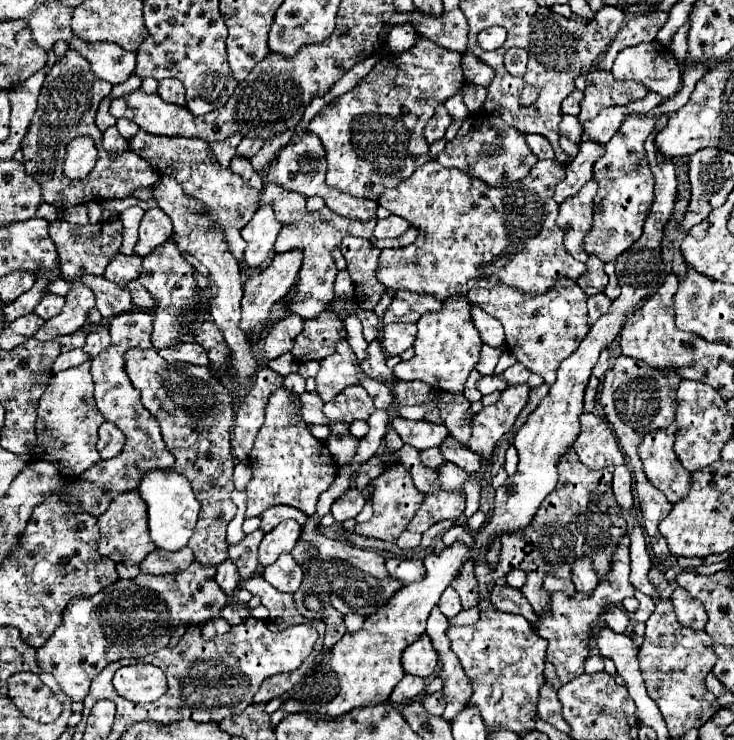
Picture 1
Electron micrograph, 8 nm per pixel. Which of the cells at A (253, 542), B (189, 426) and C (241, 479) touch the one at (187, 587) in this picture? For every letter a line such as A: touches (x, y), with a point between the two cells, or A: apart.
A: apart
B: touches (205, 564)
C: apart

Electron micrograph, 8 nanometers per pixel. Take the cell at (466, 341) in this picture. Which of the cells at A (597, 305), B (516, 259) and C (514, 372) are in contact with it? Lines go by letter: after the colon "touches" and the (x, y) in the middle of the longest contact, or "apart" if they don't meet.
A: apart
B: touches (453, 296)
C: apart

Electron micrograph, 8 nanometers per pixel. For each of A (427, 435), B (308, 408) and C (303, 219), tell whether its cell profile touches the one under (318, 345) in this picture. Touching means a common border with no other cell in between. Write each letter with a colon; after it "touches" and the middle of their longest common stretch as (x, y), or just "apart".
A: apart
B: apart
C: touches (315, 316)

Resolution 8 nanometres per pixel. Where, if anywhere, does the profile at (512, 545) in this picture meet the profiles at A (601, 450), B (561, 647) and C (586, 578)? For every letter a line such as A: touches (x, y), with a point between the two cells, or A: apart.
A: touches (586, 465)
B: touches (613, 553)
C: touches (590, 560)

